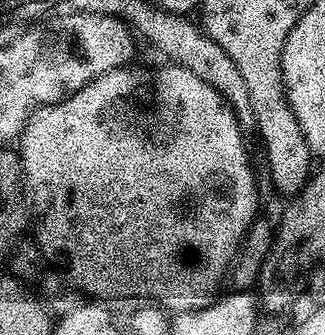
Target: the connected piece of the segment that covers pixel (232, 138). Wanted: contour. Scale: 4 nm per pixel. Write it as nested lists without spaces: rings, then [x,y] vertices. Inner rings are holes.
[[[164,63],[164,68],[143,68],[139,72],[139,90],[129,86],[129,80],[127,77],[123,76],[124,71],[122,69],[114,69],[108,74],[104,74],[104,76],[96,76],[90,83],[84,85],[79,92],[76,92],[75,95],[63,100],[59,104],[55,105],[45,105],[43,107],[37,107],[32,111],[31,115],[28,116],[27,120],[23,123],[23,131],[19,133],[17,137],[17,150],[24,156],[24,160],[26,161],[26,169],[27,169],[27,179],[31,182],[35,187],[35,191],[42,197],[42,201],[47,201],[47,218],[43,219],[41,235],[42,235],[42,245],[40,250],[42,255],[52,260],[55,264],[60,264],[61,267],[67,271],[65,273],[66,279],[71,279],[73,283],[76,284],[77,287],[80,288],[83,292],[88,292],[88,297],[91,298],[103,298],[99,296],[132,296],[135,300],[147,300],[143,302],[154,302],[160,309],[168,310],[171,314],[176,314],[180,312],[198,312],[198,310],[209,307],[213,301],[220,295],[219,291],[219,283],[223,280],[223,275],[227,272],[227,267],[232,267],[233,258],[231,262],[231,255],[235,252],[235,247],[242,245],[244,243],[245,237],[248,234],[248,229],[254,223],[257,215],[253,213],[252,208],[261,208],[261,198],[259,198],[259,188],[255,185],[255,172],[251,169],[251,160],[247,157],[247,148],[243,145],[243,135],[245,134],[243,128],[235,127],[235,111],[231,108],[228,101],[224,99],[222,93],[215,95],[215,92],[211,91],[211,88],[207,88],[206,85],[200,84],[201,77],[198,77],[197,74],[193,72],[191,69],[187,69],[180,65],[179,63]],[[175,100],[175,104],[179,102],[179,100],[183,100],[183,108],[179,108],[179,106],[175,106],[175,110],[169,110],[169,118],[165,118],[161,124],[159,124],[159,132],[157,134],[153,134],[153,138],[131,138],[131,132],[129,130],[125,130],[123,128],[123,122],[117,122],[117,120],[129,120],[127,118],[127,114],[125,114],[125,110],[123,110],[124,105],[143,105],[143,106],[163,106],[163,102],[167,104],[167,102],[173,102]]]

